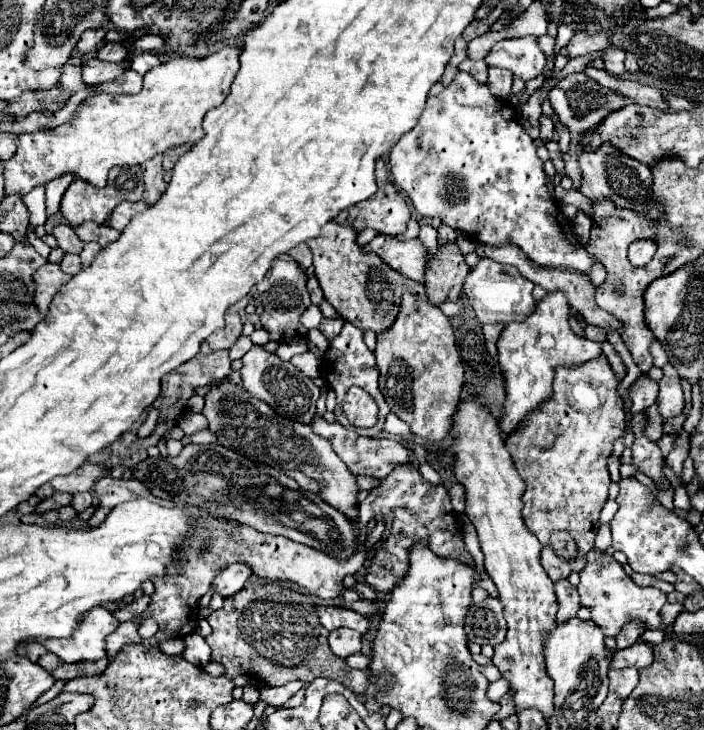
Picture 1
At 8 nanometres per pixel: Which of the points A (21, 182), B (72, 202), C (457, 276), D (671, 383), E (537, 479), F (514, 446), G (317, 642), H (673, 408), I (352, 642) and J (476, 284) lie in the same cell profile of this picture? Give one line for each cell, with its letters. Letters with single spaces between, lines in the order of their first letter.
A
B
C
D H
E F
G
I
J

